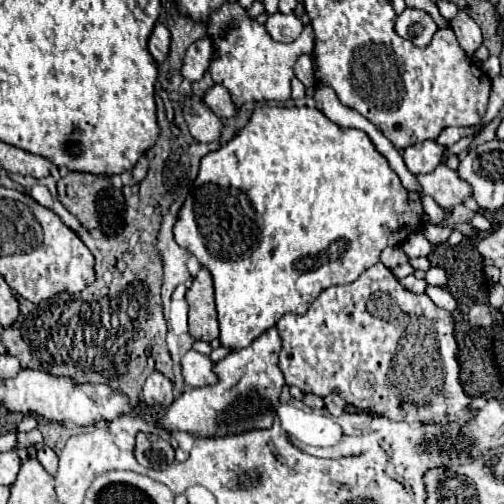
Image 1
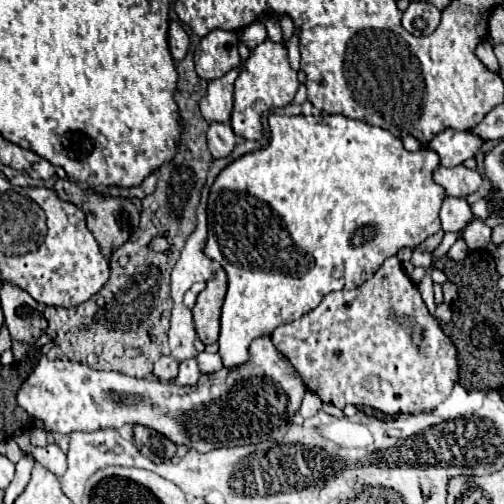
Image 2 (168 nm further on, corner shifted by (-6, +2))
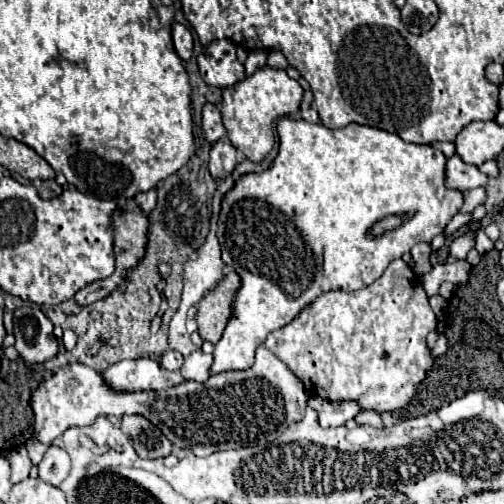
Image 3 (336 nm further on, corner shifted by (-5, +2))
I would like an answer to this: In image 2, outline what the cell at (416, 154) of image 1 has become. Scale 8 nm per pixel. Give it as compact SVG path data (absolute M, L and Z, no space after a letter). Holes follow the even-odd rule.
M444 130L432 142L428 142L428 148L440 154L442 166L458 166L468 158L474 158L480 152L482 144L484 140L472 130Z

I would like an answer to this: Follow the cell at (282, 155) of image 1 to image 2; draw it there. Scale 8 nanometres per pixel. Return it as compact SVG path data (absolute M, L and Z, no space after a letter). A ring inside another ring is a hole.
M272 114L268 118L268 124L270 124L270 132L272 132L272 140L270 140L268 148L246 154L240 160L232 162L226 170L222 170L220 176L216 178L216 182L210 190L210 198L208 198L208 242L206 242L204 252L208 258L222 264L222 268L228 274L228 292L226 292L226 300L222 306L222 330L220 330L220 338L218 338L218 346L220 346L218 354L224 362L224 368L234 368L234 366L244 364L248 360L248 346L254 338L270 336L274 332L274 328L298 320L300 316L304 316L306 312L316 308L328 292L342 290L344 286L348 286L348 288L360 286L362 282L372 278L374 272L384 264L384 260L394 256L400 248L414 248L424 238L436 234L440 230L438 212L440 212L442 202L446 198L444 188L440 188L432 180L436 168L440 166L440 156L436 156L436 152L432 152L432 150L408 152L408 150L404 150L402 140L384 128L368 126L360 120L350 120L350 118L344 118L338 114L334 114L332 120L322 114L320 116L278 116L278 114ZM338 264L342 264L344 270L342 270L342 278L334 280L330 276Z

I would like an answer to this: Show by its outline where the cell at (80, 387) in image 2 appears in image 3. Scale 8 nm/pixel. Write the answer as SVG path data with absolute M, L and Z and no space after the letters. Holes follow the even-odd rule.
M263 344L257 348L251 368L221 372L203 384L187 380L167 390L119 392L95 368L73 362L59 368L49 378L43 378L31 392L35 436L45 444L51 444L69 428L95 424L99 416L115 416L121 420L125 414L139 414L153 426L159 426L173 446L191 450L195 456L269 444L277 440L291 422L303 418L305 406L307 392L303 382Z

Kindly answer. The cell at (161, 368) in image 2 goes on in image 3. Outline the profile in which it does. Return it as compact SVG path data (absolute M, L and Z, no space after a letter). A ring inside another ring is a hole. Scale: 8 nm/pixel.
M167 350L163 356L161 356L161 368L165 370L179 370L183 366L183 356L175 350Z

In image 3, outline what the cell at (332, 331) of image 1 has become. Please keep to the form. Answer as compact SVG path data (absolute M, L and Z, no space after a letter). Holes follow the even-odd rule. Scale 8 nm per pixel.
M397 258L387 266L381 278L363 290L335 290L321 294L315 302L303 308L291 324L271 332L265 346L303 380L307 392L331 402L353 400L361 404L361 410L383 414L401 410L415 400L421 382L427 378L427 372L433 370L435 358L427 346L427 334L431 330L435 330L435 314L427 304L421 280L401 258Z

